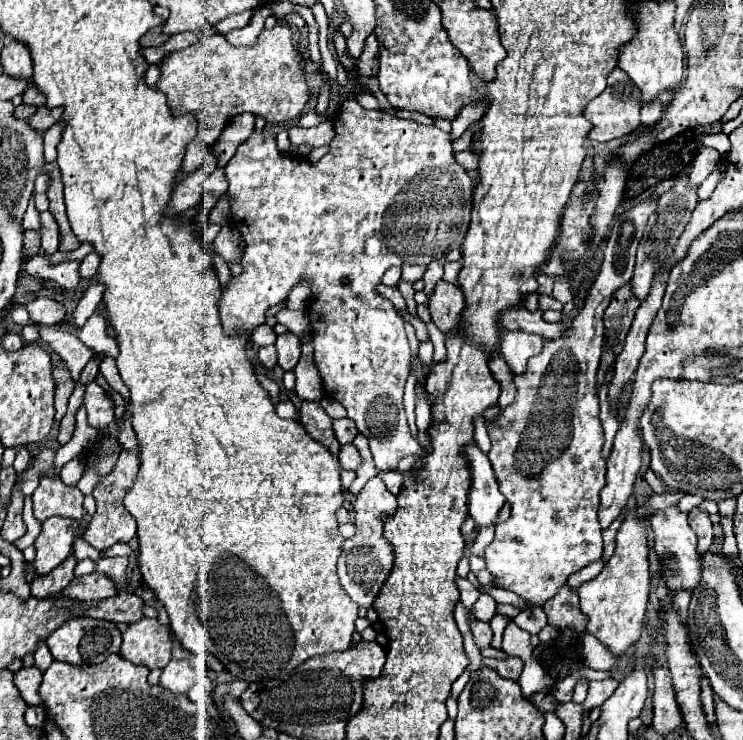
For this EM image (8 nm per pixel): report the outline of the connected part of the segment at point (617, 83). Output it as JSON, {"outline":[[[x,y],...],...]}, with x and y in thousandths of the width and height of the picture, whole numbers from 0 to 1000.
{"outline":[[[825,93],[817,101],[817,120],[806,131],[793,136],[785,150],[785,155],[798,166],[790,185],[795,191],[814,193],[814,191],[822,191],[822,188],[830,188],[830,185],[849,180],[855,172],[860,172],[860,147],[863,147],[863,126],[849,112],[849,107],[841,101],[841,96]]]}

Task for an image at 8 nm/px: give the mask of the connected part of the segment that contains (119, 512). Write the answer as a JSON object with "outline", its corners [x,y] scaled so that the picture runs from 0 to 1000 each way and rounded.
{"outline":[[[163,609],[155,634],[131,653],[131,658],[125,664],[125,672],[131,677],[131,691],[125,693],[125,699],[120,704],[120,712],[114,718],[114,731],[122,734],[128,742],[147,742],[155,734],[171,734],[171,731],[176,731],[182,726],[184,707],[182,707],[179,696],[168,688],[166,674],[168,674],[171,664],[176,661],[184,636],[187,636],[184,609],[176,609],[176,612],[174,609]]]}

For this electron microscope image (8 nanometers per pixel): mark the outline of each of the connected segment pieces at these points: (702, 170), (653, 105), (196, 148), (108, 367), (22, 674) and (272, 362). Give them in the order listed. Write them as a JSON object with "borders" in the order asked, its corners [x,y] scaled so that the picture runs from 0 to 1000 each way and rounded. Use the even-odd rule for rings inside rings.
{"borders":[[[[946,199],[933,220],[933,228],[930,228],[930,236],[927,236],[927,245],[933,247],[945,247],[946,243],[954,239],[954,234],[965,226],[965,218],[968,218],[968,204],[965,201],[954,201],[954,199]]],[[[887,132],[864,145],[861,150],[865,169],[873,170],[882,168],[891,155],[891,139]]],[[[373,31],[367,39],[354,39],[343,64],[314,64],[300,47],[284,47],[273,58],[254,61],[233,72],[217,91],[211,120],[225,128],[230,150],[262,153],[265,181],[252,199],[246,234],[260,234],[279,209],[279,201],[300,177],[303,166],[322,153],[341,153],[359,166],[381,166],[402,158],[416,136],[416,118],[408,96],[408,74],[392,58],[392,36]]],[[[139,482],[136,491],[133,491],[133,504],[141,509],[141,515],[147,518],[149,526],[157,526],[157,531],[166,534],[166,542],[168,542],[168,564],[174,558],[174,526],[166,520],[163,509],[157,507],[157,496],[155,496],[155,485],[152,482]]],[[[47,899],[28,901],[17,909],[20,926],[28,934],[36,953],[55,953],[55,945],[50,945],[50,923],[55,923],[55,912],[58,909]]],[[[367,466],[354,469],[354,472],[349,474],[349,488],[351,488],[351,493],[354,493],[359,501],[365,501],[365,499],[373,493],[373,474],[370,474],[370,469],[367,469]]]]}

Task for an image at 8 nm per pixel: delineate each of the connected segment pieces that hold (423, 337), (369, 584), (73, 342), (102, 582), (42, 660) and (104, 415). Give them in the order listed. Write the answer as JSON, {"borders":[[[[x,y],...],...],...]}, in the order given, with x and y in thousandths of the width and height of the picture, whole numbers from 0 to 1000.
{"borders":[[[[548,420],[546,431],[556,441],[560,457],[563,458],[564,462],[569,462],[577,458],[577,451],[575,450],[573,438],[567,431],[564,431],[564,428],[556,427],[553,426],[553,423]]],[[[510,645],[497,647],[478,674],[478,712],[480,712],[480,718],[472,728],[464,728],[464,739],[462,739],[459,753],[454,758],[454,777],[456,777],[456,785],[464,796],[464,801],[478,815],[483,815],[489,820],[502,818],[502,809],[507,807],[507,801],[510,801],[513,791],[518,788],[521,774],[526,772],[526,764],[529,764],[529,742],[524,739],[524,734],[518,734],[513,701],[518,696],[526,696],[532,688],[534,688],[534,674]]],[[[52,439],[55,442],[55,458],[61,464],[66,464],[66,469],[93,493],[93,501],[98,507],[98,512],[106,512],[106,504],[112,501],[112,496],[120,491],[120,485],[125,482],[125,474],[120,469],[114,469],[104,455],[74,447],[71,442],[63,439]]],[[[120,774],[120,777],[98,782],[96,793],[90,793],[85,799],[85,804],[114,812],[114,815],[125,815],[125,812],[136,812],[141,807],[157,804],[157,796],[152,793],[152,788],[147,788],[147,782],[141,782],[141,777]]],[[[52,866],[52,869],[50,869],[50,877],[47,877],[47,899],[50,899],[55,907],[61,907],[61,904],[66,901],[66,896],[71,896],[71,885],[66,882],[61,866]]],[[[120,518],[117,520],[117,528],[114,528],[114,545],[117,550],[117,564],[120,564],[120,574],[128,577],[128,580],[136,580],[141,574],[147,574],[155,561],[152,561],[152,553],[149,550],[149,539],[141,534],[139,523],[133,523],[131,518]]]]}

